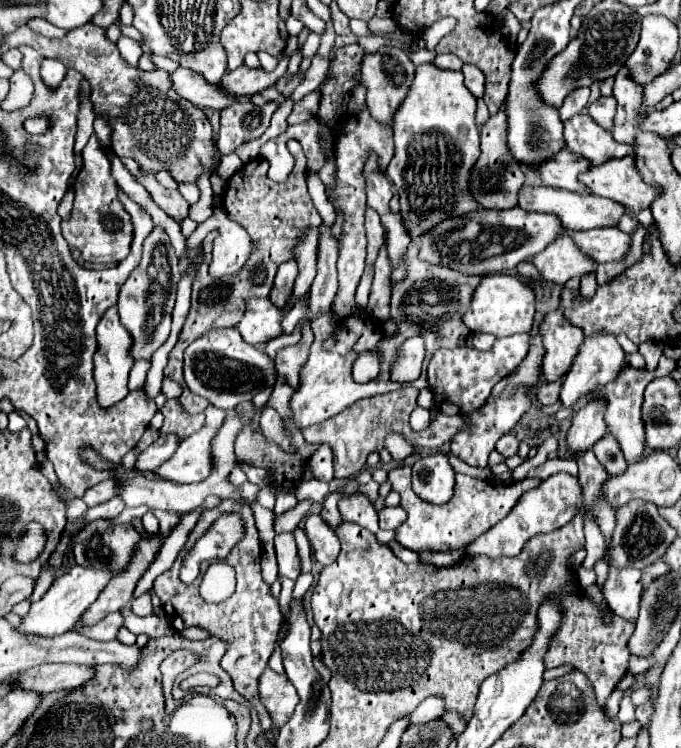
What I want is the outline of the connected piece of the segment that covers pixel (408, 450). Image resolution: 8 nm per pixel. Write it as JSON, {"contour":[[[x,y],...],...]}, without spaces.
{"contour":[[[388,436],[386,448],[390,450],[390,454],[392,454],[394,460],[404,460],[404,458],[408,458],[408,456],[414,454],[414,448],[410,444],[404,444],[402,436]]]}

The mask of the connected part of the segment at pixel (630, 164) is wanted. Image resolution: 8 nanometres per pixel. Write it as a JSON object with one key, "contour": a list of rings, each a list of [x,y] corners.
{"contour":[[[632,154],[592,166],[578,178],[594,196],[610,198],[622,204],[630,216],[636,216],[640,210],[648,208],[658,194],[658,188],[652,188],[640,180]]]}

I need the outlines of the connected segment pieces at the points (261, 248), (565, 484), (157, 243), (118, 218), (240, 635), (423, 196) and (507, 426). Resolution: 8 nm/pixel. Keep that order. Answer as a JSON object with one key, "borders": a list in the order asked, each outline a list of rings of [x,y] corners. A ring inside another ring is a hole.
{"borders":[[[[288,140],[288,150],[296,158],[296,166],[290,172],[290,176],[286,178],[286,182],[278,184],[268,178],[268,174],[266,174],[268,160],[262,156],[250,160],[246,166],[242,166],[240,172],[236,172],[228,180],[228,186],[224,192],[224,210],[230,220],[234,220],[246,228],[246,232],[250,234],[250,238],[254,242],[254,252],[252,252],[250,260],[244,264],[244,268],[240,270],[240,274],[236,274],[236,276],[224,276],[224,278],[212,282],[212,276],[208,274],[208,266],[204,262],[194,278],[190,314],[186,318],[182,332],[180,332],[178,344],[172,348],[168,364],[164,368],[164,376],[176,380],[184,388],[184,392],[178,400],[180,400],[186,414],[200,414],[208,406],[208,400],[202,400],[200,396],[186,390],[186,384],[182,378],[182,354],[184,354],[186,346],[212,328],[236,326],[240,322],[240,316],[244,314],[246,300],[252,296],[268,296],[278,266],[282,262],[294,260],[294,248],[296,248],[298,240],[304,236],[304,232],[322,224],[322,218],[316,212],[312,198],[308,196],[308,190],[306,190],[306,156],[296,140]]],[[[556,472],[550,478],[542,480],[540,486],[524,492],[524,496],[518,498],[516,506],[512,508],[512,512],[500,520],[494,528],[490,528],[488,532],[484,532],[482,536],[478,536],[474,540],[474,544],[470,544],[466,550],[468,554],[486,554],[486,556],[516,556],[522,546],[540,532],[550,532],[556,530],[564,524],[568,524],[576,512],[584,512],[584,502],[580,498],[580,484],[574,476],[570,476],[568,472]]],[[[154,226],[154,230],[146,236],[142,244],[142,260],[132,270],[128,280],[120,288],[118,296],[118,308],[120,308],[120,320],[122,324],[132,330],[134,348],[132,358],[146,358],[150,360],[152,352],[164,344],[164,340],[170,334],[170,314],[176,300],[176,284],[182,276],[178,258],[174,254],[174,248],[170,244],[168,234]]],[[[95,134],[82,150],[83,166],[74,182],[74,208],[68,220],[62,222],[62,236],[66,242],[80,250],[86,262],[118,264],[130,252],[132,220],[118,200],[118,186],[110,174],[106,152],[102,150]]],[[[222,500],[220,506],[212,508],[212,510],[206,510],[198,524],[194,526],[194,530],[190,532],[188,536],[188,542],[186,546],[180,550],[174,566],[164,572],[162,576],[158,576],[154,580],[154,592],[160,596],[162,600],[162,608],[166,612],[166,618],[168,622],[172,624],[172,628],[176,630],[182,630],[182,628],[190,628],[190,626],[198,626],[198,628],[204,628],[210,632],[212,638],[220,638],[222,642],[226,642],[226,654],[224,658],[220,660],[220,666],[230,674],[232,678],[232,684],[234,688],[246,698],[252,702],[252,706],[258,710],[258,716],[260,716],[260,726],[268,732],[272,730],[272,720],[266,712],[266,708],[260,704],[260,698],[258,698],[258,690],[256,690],[256,684],[258,684],[258,678],[260,674],[266,670],[268,666],[268,660],[276,648],[276,642],[278,642],[278,632],[280,632],[280,626],[282,626],[282,612],[280,612],[280,606],[278,606],[278,600],[270,594],[270,586],[264,584],[262,576],[260,576],[260,538],[258,538],[258,530],[256,530],[256,524],[254,524],[254,516],[252,516],[252,510],[246,504],[238,504],[238,502],[230,502],[230,500]],[[222,514],[238,514],[242,520],[244,520],[244,538],[230,550],[230,554],[226,556],[226,562],[234,566],[236,570],[236,592],[224,600],[224,602],[218,602],[218,604],[208,604],[200,592],[198,592],[198,586],[200,586],[200,580],[202,580],[202,574],[192,582],[192,584],[184,584],[180,582],[178,578],[178,570],[180,570],[180,562],[182,558],[186,556],[186,552],[190,550],[190,546],[194,546],[194,542],[198,538],[204,536],[204,532],[214,524],[214,520],[218,520]]],[[[434,64],[416,66],[408,96],[394,114],[396,154],[388,166],[388,178],[400,194],[400,212],[412,238],[444,216],[462,216],[478,208],[468,190],[470,168],[480,156],[474,112],[476,98],[464,86],[462,72],[442,70]]],[[[536,336],[530,342],[530,352],[524,358],[524,362],[510,372],[500,384],[496,384],[496,388],[492,390],[492,396],[488,398],[488,404],[480,410],[474,412],[472,416],[464,416],[464,420],[470,424],[468,430],[460,432],[454,440],[452,440],[452,454],[458,456],[460,460],[464,460],[470,466],[478,466],[478,468],[486,468],[488,466],[488,454],[494,450],[496,442],[516,426],[516,422],[522,418],[522,414],[530,408],[530,400],[528,400],[528,392],[538,384],[538,374],[540,374],[540,358],[544,356],[542,352],[542,344],[540,344],[540,336]]]]}

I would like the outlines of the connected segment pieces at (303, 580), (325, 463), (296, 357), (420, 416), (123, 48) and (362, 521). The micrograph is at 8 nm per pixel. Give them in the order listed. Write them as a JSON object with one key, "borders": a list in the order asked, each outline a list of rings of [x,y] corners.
{"borders":[[[[301,574],[295,581],[295,585],[292,592],[292,598],[301,598],[308,591],[312,585],[314,578],[312,574]]],[[[320,444],[316,450],[316,456],[312,456],[310,466],[314,470],[314,478],[322,482],[330,482],[334,478],[334,466],[332,466],[332,448],[328,444]]],[[[306,316],[304,326],[302,326],[302,338],[300,338],[300,342],[294,344],[294,346],[282,348],[276,354],[276,370],[280,374],[284,374],[286,380],[288,380],[288,384],[294,384],[294,388],[296,388],[296,382],[298,382],[298,372],[304,366],[304,360],[306,360],[306,356],[310,352],[312,342],[314,342],[314,332],[312,332],[310,320]]],[[[416,408],[410,416],[410,426],[413,430],[424,430],[430,422],[430,412],[424,408]]],[[[120,36],[120,40],[116,42],[120,56],[130,64],[130,66],[138,66],[138,58],[142,56],[142,48],[136,40],[128,38],[128,36]]],[[[356,494],[350,498],[342,498],[338,502],[338,510],[346,522],[356,522],[370,532],[378,532],[378,514],[366,496]]]]}

